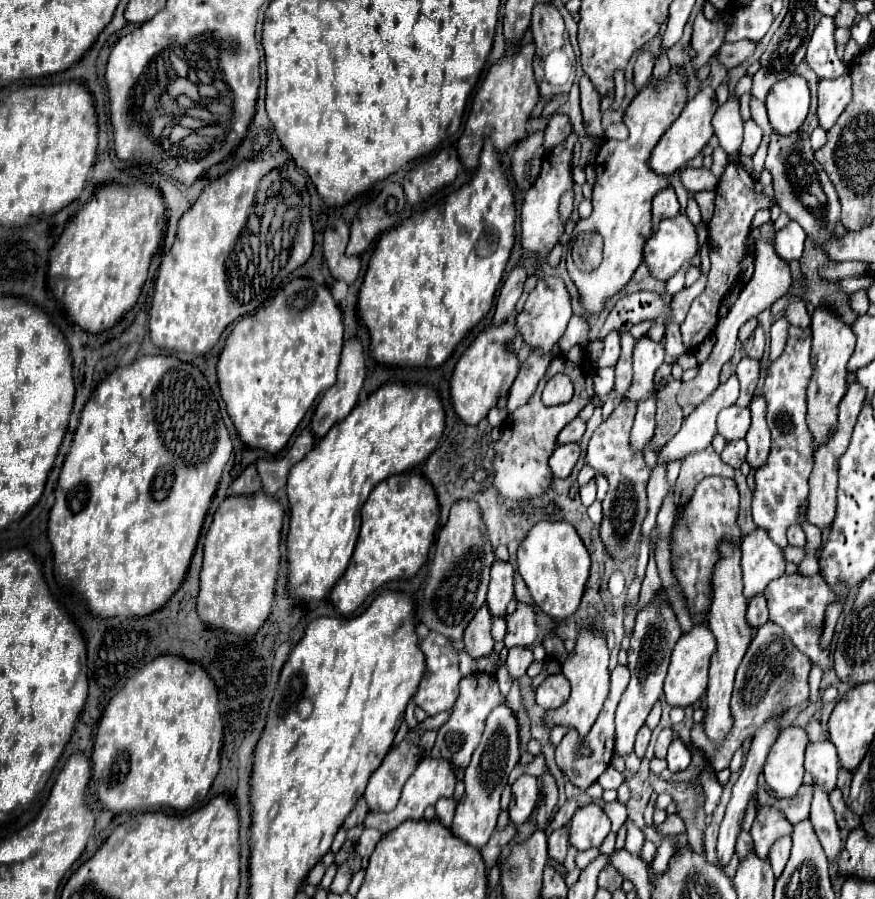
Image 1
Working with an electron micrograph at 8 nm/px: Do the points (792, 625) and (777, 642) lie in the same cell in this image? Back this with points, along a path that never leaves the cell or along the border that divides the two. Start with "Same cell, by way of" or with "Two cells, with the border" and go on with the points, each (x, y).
Two cells, with the border (770, 620), (775, 625), (783, 628), (786, 636), (793, 640), (793, 643), (801, 653), (809, 657), (812, 664)

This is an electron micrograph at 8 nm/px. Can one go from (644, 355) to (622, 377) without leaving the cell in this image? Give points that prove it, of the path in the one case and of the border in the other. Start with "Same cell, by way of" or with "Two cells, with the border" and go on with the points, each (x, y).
Two cells, with the border (623, 395), (626, 394), (627, 389), (629, 389), (632, 383), (633, 353), (634, 346), (637, 344), (638, 339)

